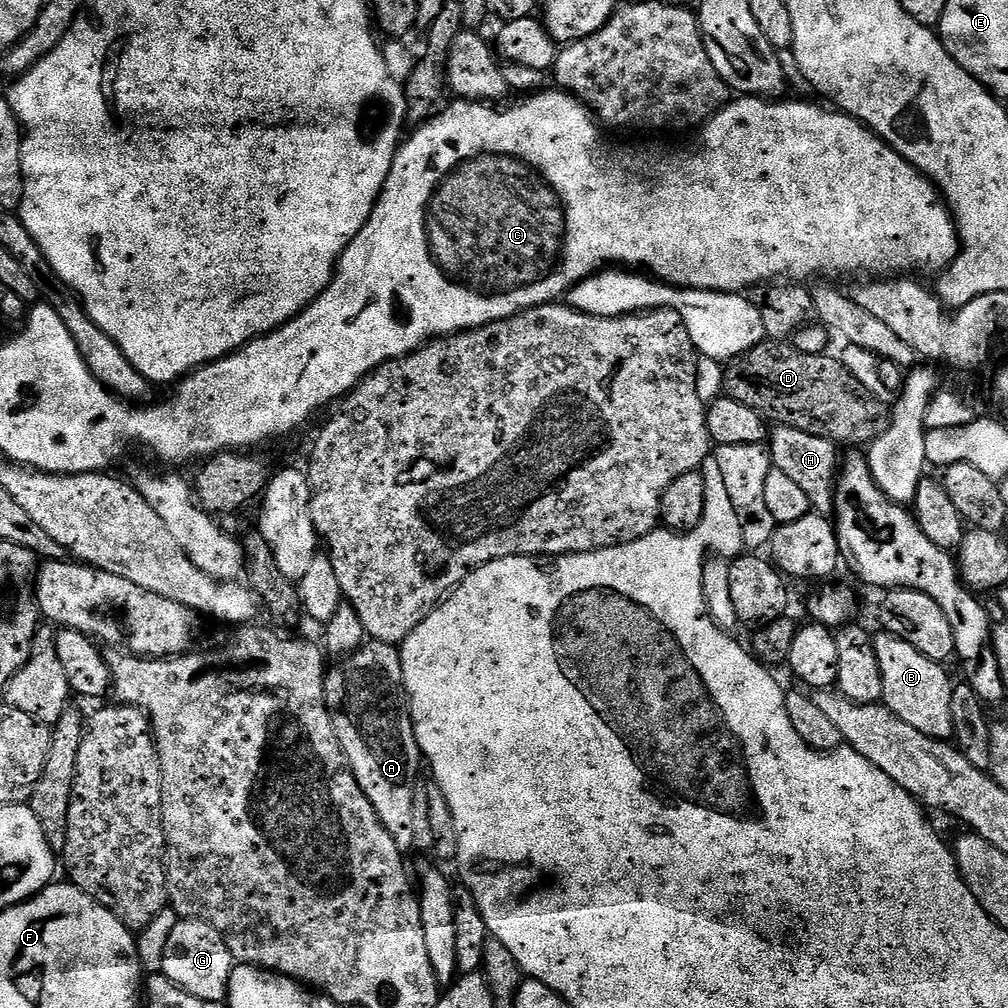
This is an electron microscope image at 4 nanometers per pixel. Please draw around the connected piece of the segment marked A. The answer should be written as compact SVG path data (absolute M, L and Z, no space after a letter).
M372 640L363 644L357 652L351 652L347 658L339 661L340 668L329 667L324 677L324 697L328 707L337 717L344 716L348 724L356 724L356 728L337 727L338 742L348 760L358 786L362 786L362 794L370 798L382 826L390 830L394 842L401 850L411 849L416 842L414 834L414 794L416 781L421 779L420 764L422 753L416 741L416 731L412 725L412 710L408 702L408 691L404 685L402 674L402 658L399 647L395 644L384 644L380 640Z

